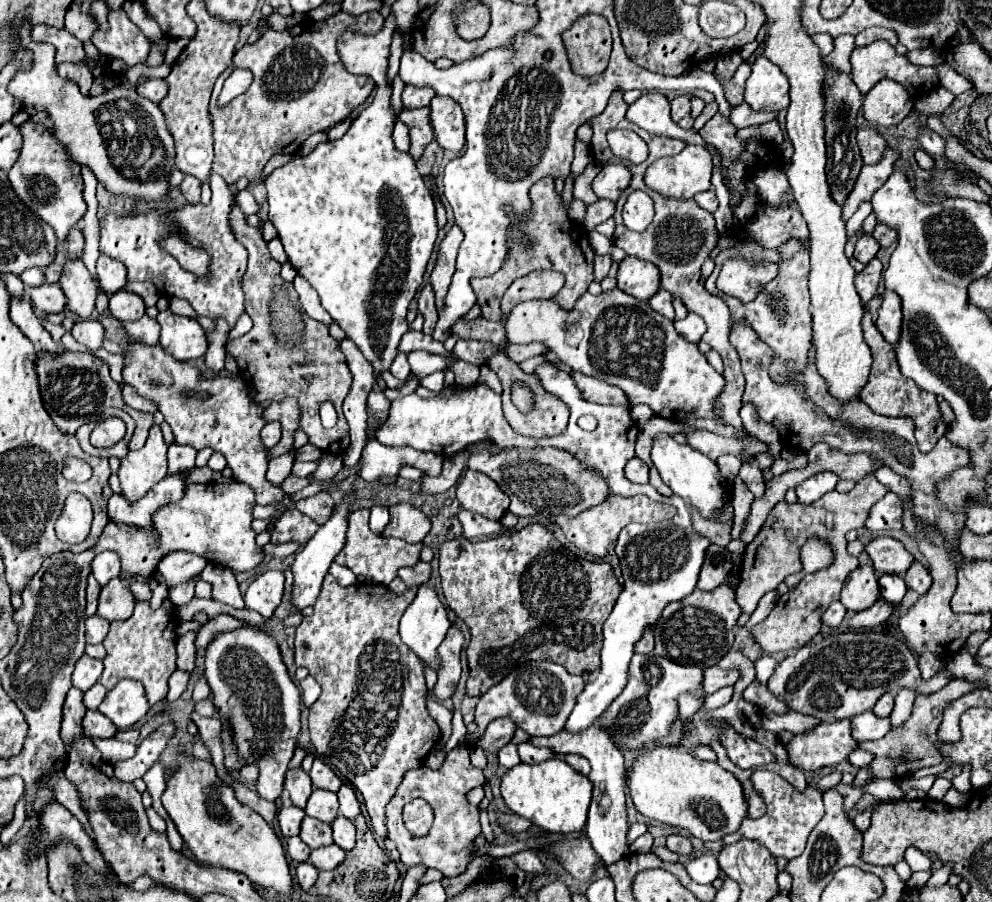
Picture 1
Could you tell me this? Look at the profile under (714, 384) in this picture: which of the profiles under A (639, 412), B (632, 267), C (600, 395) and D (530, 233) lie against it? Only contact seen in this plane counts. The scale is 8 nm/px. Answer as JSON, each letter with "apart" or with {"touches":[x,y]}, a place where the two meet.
{"A":{"touches":[645,404]},"B":{"touches":[631,295]},"C":{"touches":[607,383]},"D":{"touches":[573,304]}}

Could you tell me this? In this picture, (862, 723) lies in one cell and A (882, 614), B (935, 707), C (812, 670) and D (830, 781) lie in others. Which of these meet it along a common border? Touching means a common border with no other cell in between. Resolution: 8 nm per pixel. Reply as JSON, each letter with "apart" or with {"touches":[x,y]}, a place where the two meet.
{"A":"apart","B":{"touches":[874,739]},"C":{"touches":[861,712]},"D":"apart"}

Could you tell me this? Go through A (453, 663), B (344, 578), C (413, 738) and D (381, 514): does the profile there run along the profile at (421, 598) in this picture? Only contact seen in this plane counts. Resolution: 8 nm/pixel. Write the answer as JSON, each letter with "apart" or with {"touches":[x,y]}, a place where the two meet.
{"A":{"touches":[439,646]},"B":"apart","C":{"touches":[399,632]},"D":"apart"}

